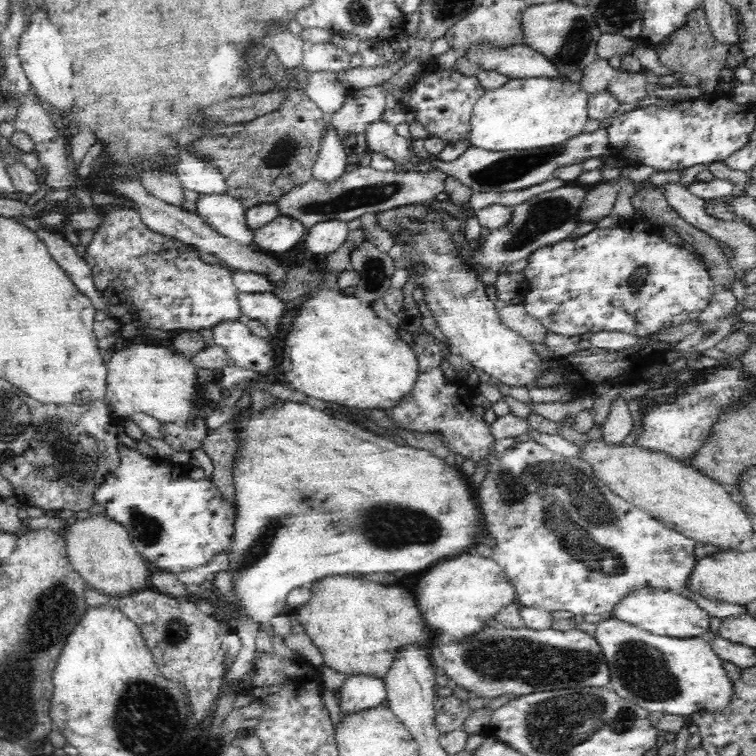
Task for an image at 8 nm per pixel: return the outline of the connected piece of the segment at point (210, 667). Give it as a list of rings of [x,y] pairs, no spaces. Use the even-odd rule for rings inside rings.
[[[154,588],[130,591],[126,596],[119,597],[117,606],[142,629],[146,645],[153,652],[161,674],[169,680],[184,684],[188,690],[186,700],[199,724],[212,716],[229,668],[223,665],[221,649],[223,638],[231,631],[228,625],[214,615],[202,613],[185,597],[164,594]]]

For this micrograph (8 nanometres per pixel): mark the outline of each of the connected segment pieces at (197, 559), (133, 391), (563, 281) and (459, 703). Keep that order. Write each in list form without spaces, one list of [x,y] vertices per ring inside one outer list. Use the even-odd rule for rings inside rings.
[[[118,444],[121,463],[103,484],[92,494],[93,504],[104,506],[107,517],[126,527],[134,549],[151,569],[178,573],[208,564],[216,555],[227,551],[231,544],[235,509],[232,502],[224,498],[211,480],[196,481],[190,478],[190,469],[177,463],[165,462],[161,458],[148,458],[139,450]]]
[[[132,339],[132,342],[124,344],[120,350],[112,352],[112,358],[107,364],[107,373],[105,374],[105,398],[111,402],[112,414],[118,419],[135,413],[145,413],[153,416],[161,424],[186,422],[186,420],[194,420],[196,415],[206,412],[206,410],[198,411],[197,408],[199,400],[195,398],[195,378],[196,366],[176,350],[170,350],[153,341]]]
[[[634,216],[615,227],[596,227],[578,240],[566,238],[534,250],[528,256],[528,266],[522,270],[526,275],[521,287],[526,310],[548,331],[566,336],[612,330],[639,337],[660,330],[684,311],[700,312],[708,304],[716,284],[704,262],[684,247],[670,244],[664,231]]]
[[[438,696],[433,705],[435,708],[434,726],[440,733],[462,729],[464,720],[468,718],[468,714],[472,709],[467,701],[454,696],[448,696],[447,698]]]

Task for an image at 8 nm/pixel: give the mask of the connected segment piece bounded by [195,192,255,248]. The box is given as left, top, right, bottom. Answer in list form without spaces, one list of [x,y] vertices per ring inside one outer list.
[[[198,193],[196,200],[196,213],[200,219],[204,220],[208,226],[211,226],[218,234],[238,241],[240,244],[255,248],[251,241],[253,231],[248,230],[246,226],[246,217],[244,217],[244,208],[237,198],[232,198],[226,193]]]

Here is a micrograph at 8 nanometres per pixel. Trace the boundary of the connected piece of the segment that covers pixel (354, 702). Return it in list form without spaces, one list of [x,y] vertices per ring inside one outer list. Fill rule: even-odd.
[[[364,673],[347,674],[337,696],[342,713],[378,706],[387,699],[385,679]]]

